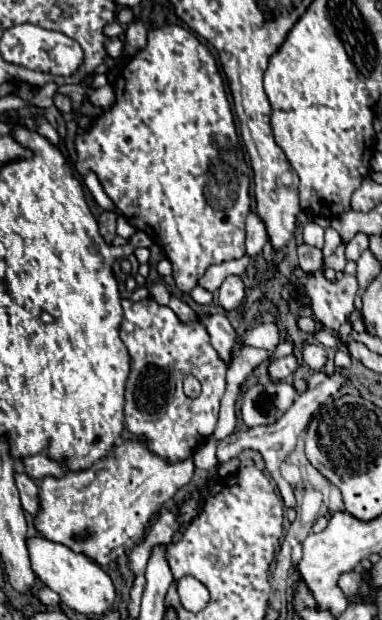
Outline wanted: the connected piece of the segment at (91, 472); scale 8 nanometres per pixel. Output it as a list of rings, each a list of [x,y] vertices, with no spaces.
[[[143,439],[123,441],[113,447],[113,453],[109,457],[99,459],[89,469],[69,471],[63,479],[53,479],[53,477],[43,479],[39,483],[41,513],[35,517],[35,527],[43,537],[57,541],[77,553],[85,553],[89,559],[93,559],[99,565],[107,565],[115,561],[119,555],[127,553],[143,539],[145,529],[153,519],[153,515],[157,515],[163,509],[163,505],[169,503],[173,495],[191,481],[193,471],[195,465],[191,457],[171,463],[149,451]]]

